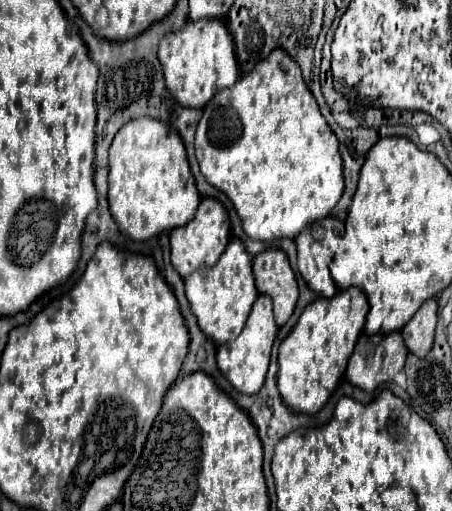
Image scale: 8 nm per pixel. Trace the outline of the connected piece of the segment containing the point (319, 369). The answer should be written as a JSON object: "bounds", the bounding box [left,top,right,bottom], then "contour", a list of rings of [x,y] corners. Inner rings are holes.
{"bounds":[277,287,367,415],"contour":[[[357,287],[339,291],[331,299],[319,297],[317,301],[307,305],[297,325],[279,347],[277,385],[289,409],[293,409],[295,413],[315,415],[327,403],[345,373],[349,353],[353,353],[353,345],[357,343],[357,337],[363,331],[367,311],[367,297]]]}

